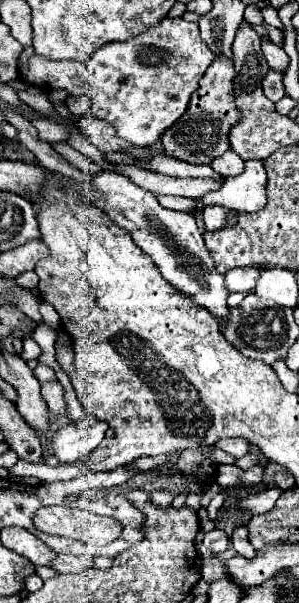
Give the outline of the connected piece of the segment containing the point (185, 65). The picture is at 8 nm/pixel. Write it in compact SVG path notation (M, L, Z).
M165 17L155 29L135 39L103 45L89 61L49 61L33 55L21 77L37 87L87 95L93 101L91 115L115 125L117 137L147 147L159 143L163 131L187 111L189 99L213 59L211 49L199 37L197 23Z

